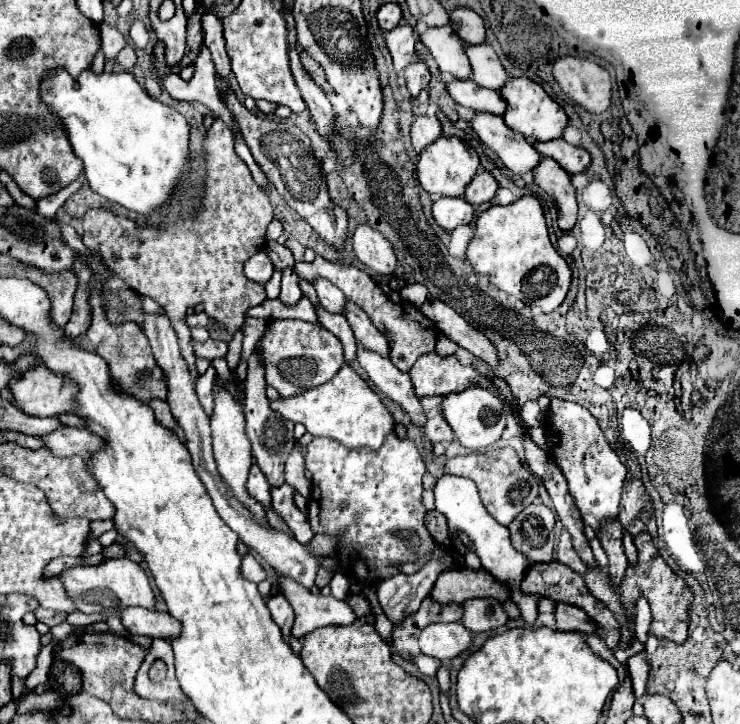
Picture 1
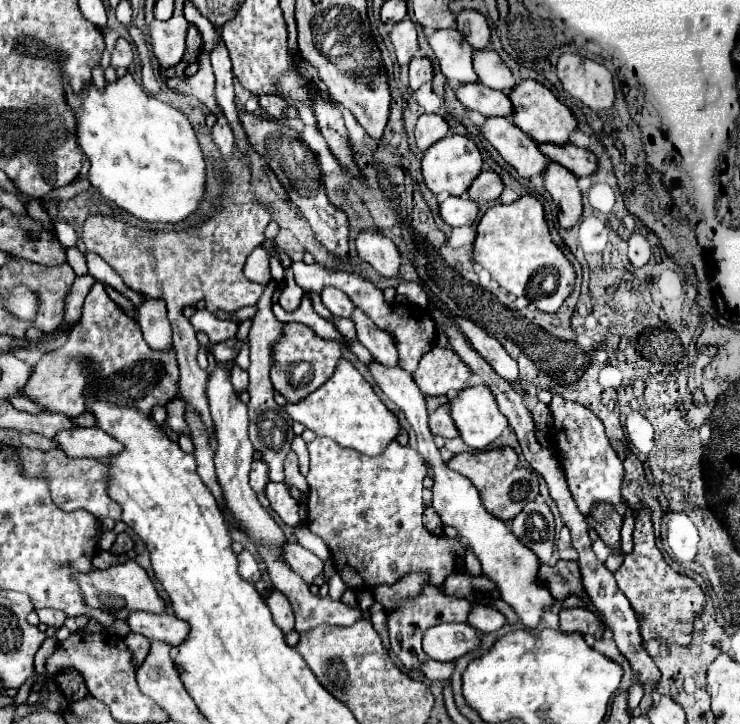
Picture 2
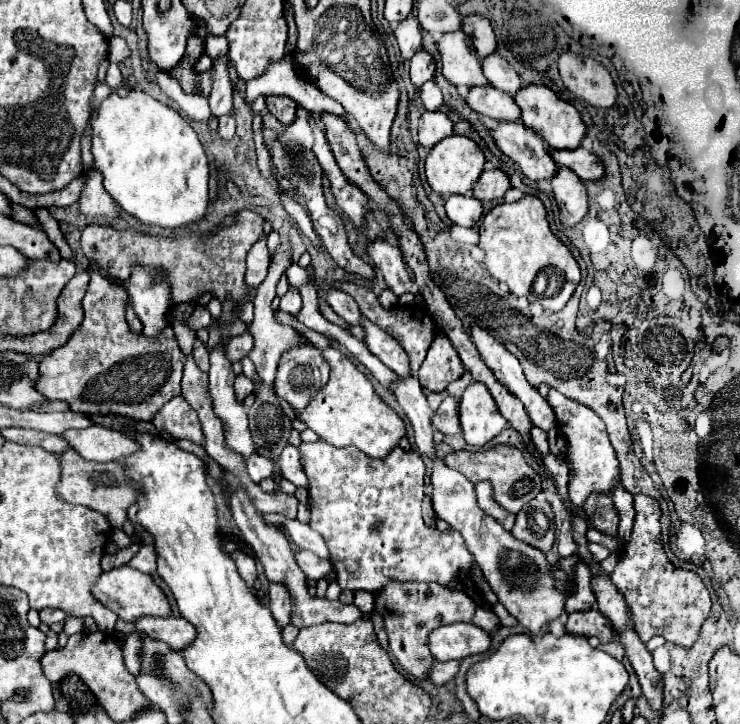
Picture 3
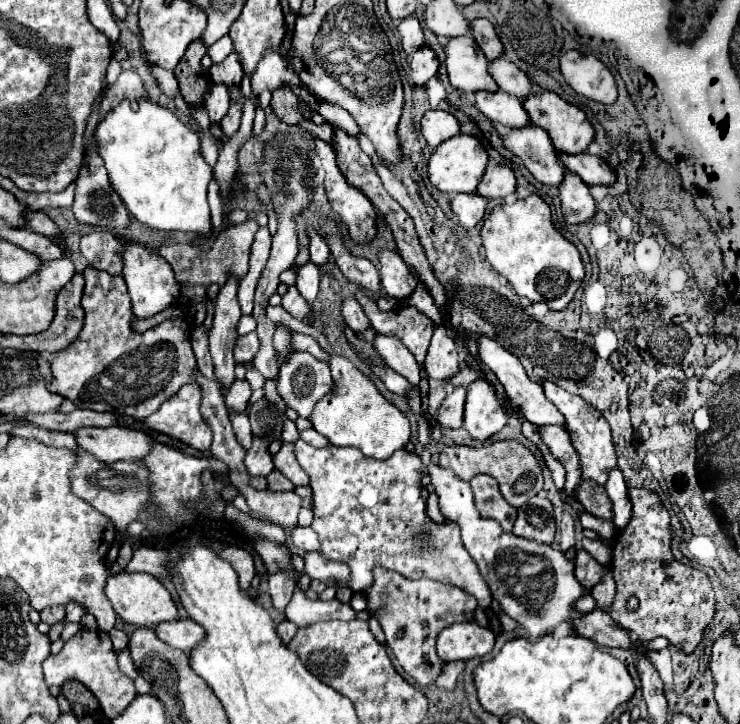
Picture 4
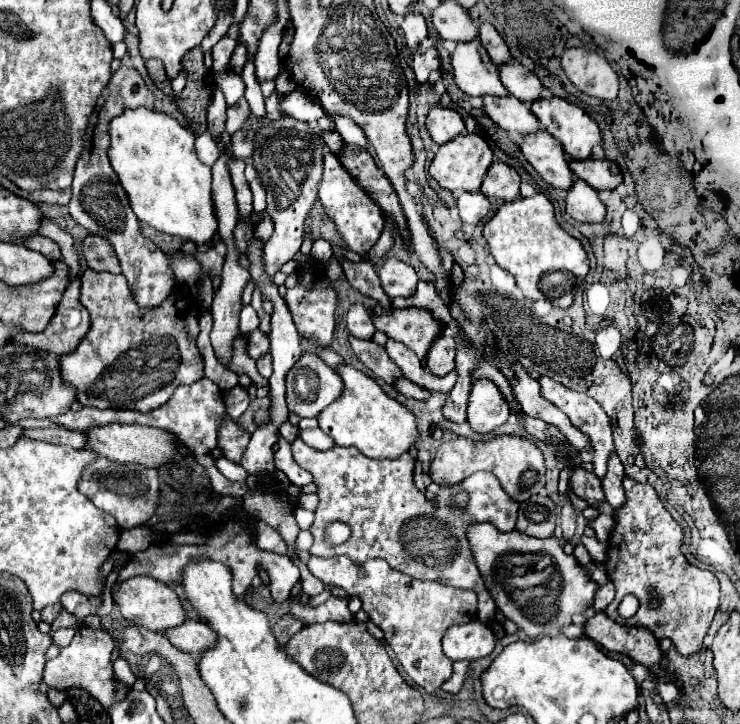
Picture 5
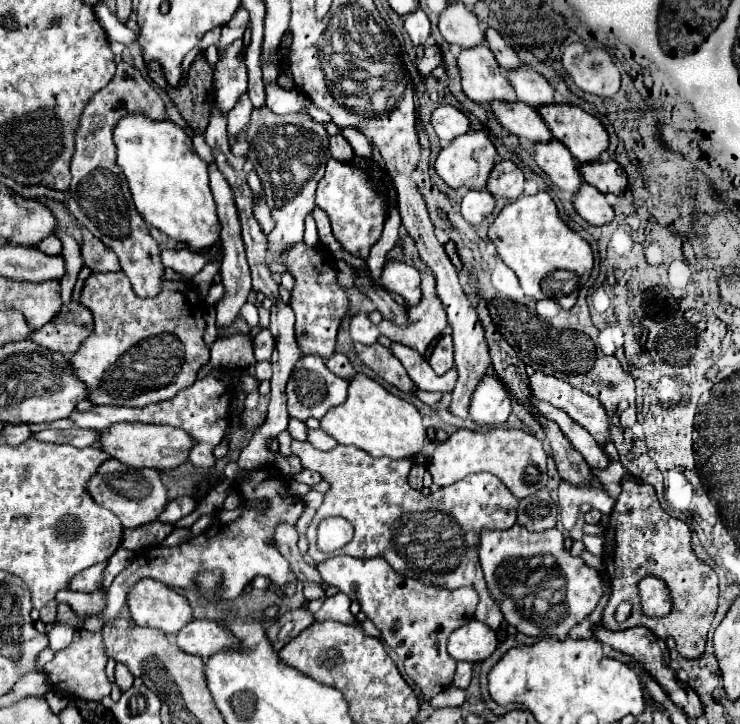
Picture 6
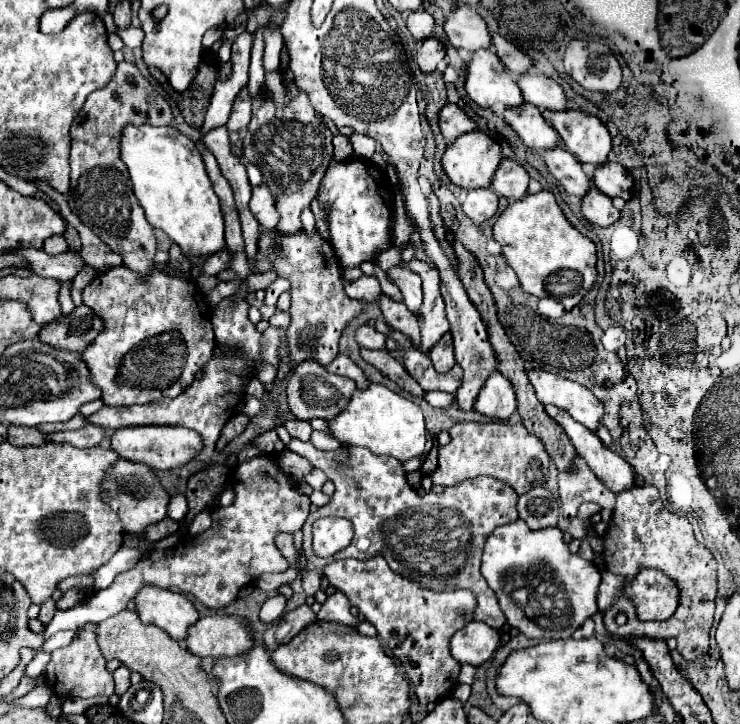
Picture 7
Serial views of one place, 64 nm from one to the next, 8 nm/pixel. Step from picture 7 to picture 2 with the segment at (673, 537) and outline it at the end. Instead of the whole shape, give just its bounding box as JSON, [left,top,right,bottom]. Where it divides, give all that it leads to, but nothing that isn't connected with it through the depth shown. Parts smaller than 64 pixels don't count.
[614,508,706,646]

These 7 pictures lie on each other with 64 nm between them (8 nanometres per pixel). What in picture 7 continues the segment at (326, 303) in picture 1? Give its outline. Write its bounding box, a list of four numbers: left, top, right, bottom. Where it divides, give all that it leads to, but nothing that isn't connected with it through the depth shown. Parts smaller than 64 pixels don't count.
[354,324,386,350]

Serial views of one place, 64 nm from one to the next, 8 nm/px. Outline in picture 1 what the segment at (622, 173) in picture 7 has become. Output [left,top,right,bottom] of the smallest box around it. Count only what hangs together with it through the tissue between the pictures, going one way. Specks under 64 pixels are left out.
[534,138,590,174]

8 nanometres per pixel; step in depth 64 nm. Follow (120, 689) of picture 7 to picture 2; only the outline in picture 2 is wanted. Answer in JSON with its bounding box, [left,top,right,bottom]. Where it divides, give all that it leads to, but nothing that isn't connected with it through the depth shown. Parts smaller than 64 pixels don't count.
[126,632,150,666]

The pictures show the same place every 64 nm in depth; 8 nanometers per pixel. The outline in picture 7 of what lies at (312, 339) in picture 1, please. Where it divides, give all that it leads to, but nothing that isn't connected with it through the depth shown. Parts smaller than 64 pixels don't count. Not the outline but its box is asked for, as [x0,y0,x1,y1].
[286,360,356,420]

